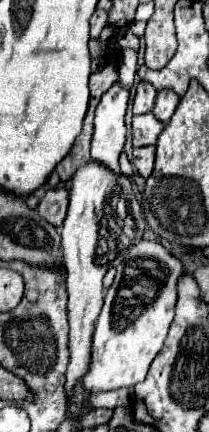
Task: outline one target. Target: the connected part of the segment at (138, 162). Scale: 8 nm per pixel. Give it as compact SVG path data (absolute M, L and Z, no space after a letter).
M142 146L142 148L134 148L134 158L132 158L132 166L136 168L136 172L144 178L148 178L154 170L154 146Z

